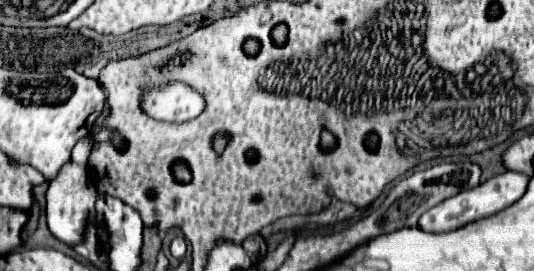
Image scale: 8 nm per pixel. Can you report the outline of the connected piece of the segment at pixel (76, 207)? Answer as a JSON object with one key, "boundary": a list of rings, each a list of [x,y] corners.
{"boundary":[[[68,162],[68,166],[64,166],[64,170],[60,170],[60,174],[56,178],[50,180],[50,188],[46,192],[46,216],[48,216],[48,228],[50,232],[66,244],[76,244],[82,240],[84,236],[84,228],[86,228],[86,220],[94,208],[96,202],[96,188],[92,188],[90,176],[84,170],[84,166],[78,166],[76,162]]]}

